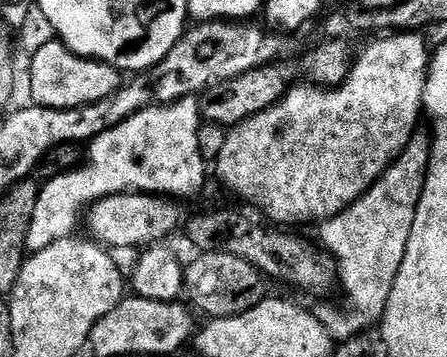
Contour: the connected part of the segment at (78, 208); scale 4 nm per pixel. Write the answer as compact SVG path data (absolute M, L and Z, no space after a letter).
M197 99L177 100L174 104L161 104L148 110L140 110L132 118L120 122L112 130L100 134L89 141L90 157L70 172L59 176L51 176L41 185L42 193L36 202L36 214L32 214L32 222L26 239L27 253L35 253L51 246L58 239L73 237L79 230L78 223L83 223L84 213L90 205L106 196L117 196L119 192L149 192L165 194L170 198L183 198L198 192L206 184L206 168L208 161L200 154L200 134L204 117L201 103Z

